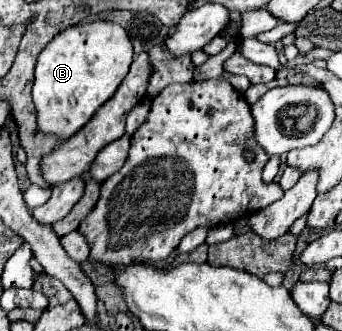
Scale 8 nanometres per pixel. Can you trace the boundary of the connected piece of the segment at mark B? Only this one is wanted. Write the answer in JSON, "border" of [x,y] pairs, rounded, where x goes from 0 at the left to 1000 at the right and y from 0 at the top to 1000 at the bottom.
{"border":[[[269,63],[269,69],[228,69],[175,94],[111,166],[105,184],[105,245],[99,245],[99,317],[111,335],[111,384],[129,402],[164,402],[175,420],[216,408],[275,341],[298,323],[345,269],[357,239],[368,233],[386,190],[386,130],[345,69],[327,63]]]}

